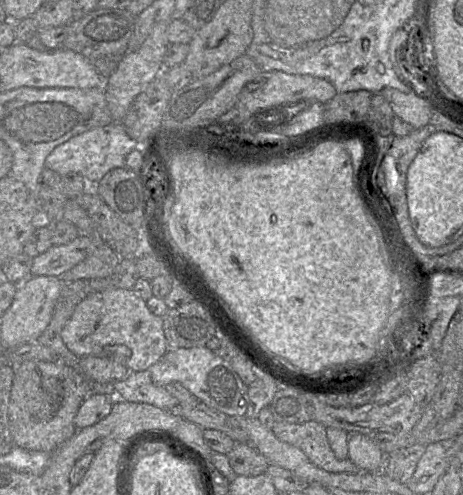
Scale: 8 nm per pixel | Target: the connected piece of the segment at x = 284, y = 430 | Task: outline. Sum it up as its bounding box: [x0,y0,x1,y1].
[272,420,361,473]

